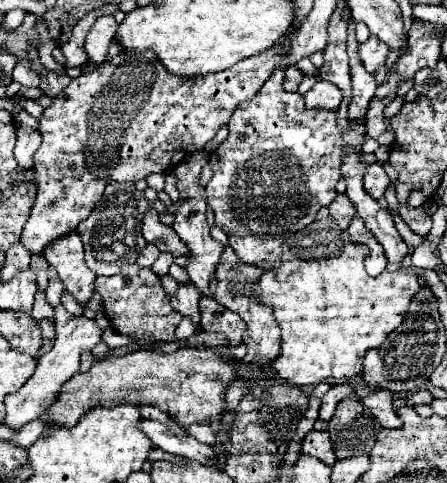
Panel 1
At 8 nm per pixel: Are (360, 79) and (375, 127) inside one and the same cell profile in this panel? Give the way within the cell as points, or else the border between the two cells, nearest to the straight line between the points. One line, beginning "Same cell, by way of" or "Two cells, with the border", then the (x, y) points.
Two cells, with the border (365, 126), (366, 113), (369, 104), (371, 103), (371, 100), (374, 97), (376, 97)

